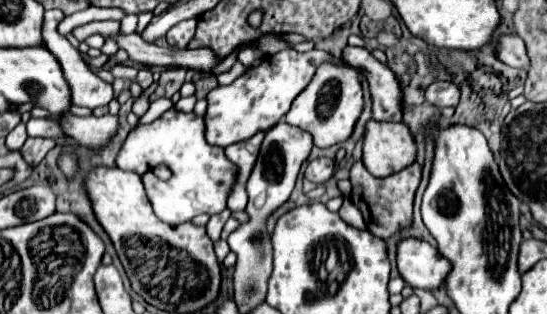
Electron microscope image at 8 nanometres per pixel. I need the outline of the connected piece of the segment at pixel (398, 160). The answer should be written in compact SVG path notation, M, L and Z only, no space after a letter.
M369 120L363 134L361 160L377 178L395 174L415 162L415 142L407 124Z

